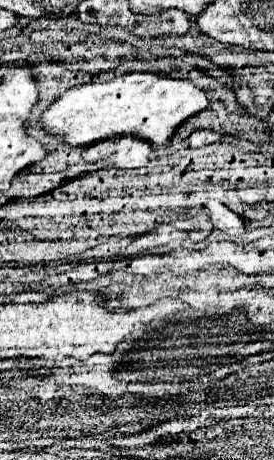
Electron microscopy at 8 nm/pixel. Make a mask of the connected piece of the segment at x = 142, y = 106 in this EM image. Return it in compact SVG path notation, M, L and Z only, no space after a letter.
M124 73L110 83L88 83L68 89L42 113L40 127L48 135L60 135L62 141L72 147L84 147L120 135L164 145L180 123L208 105L206 93L194 87L190 79L176 75L160 77L158 73Z

